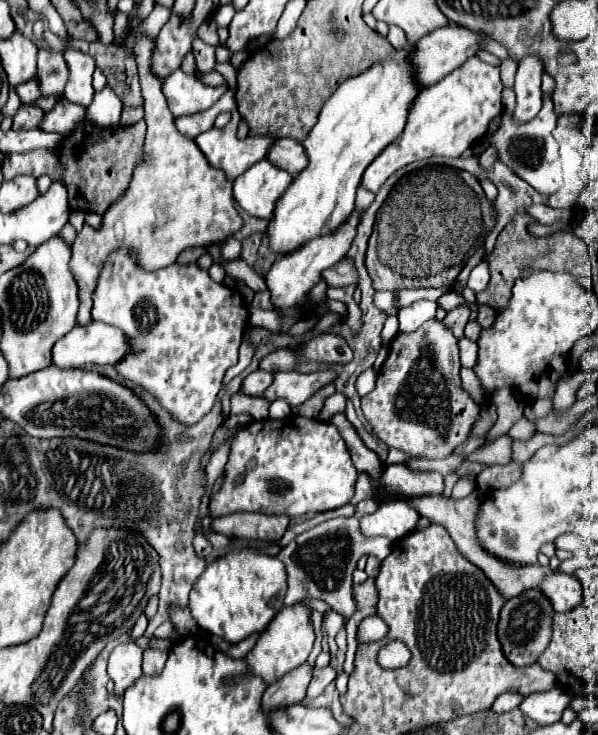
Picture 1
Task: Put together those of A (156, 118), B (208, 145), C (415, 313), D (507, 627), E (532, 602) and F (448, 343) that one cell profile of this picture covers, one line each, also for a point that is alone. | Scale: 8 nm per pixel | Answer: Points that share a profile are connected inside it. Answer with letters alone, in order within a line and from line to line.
A
B
C
D E
F

